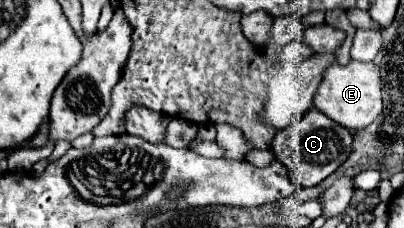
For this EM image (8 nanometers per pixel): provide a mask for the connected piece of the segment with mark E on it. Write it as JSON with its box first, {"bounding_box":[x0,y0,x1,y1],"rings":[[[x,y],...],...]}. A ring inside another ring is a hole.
{"bounding_box":[314,60,382,132],"rings":[[[350,60],[346,66],[342,64],[332,64],[326,70],[326,76],[316,90],[314,96],[314,106],[324,112],[328,118],[334,122],[340,122],[340,126],[348,128],[350,132],[358,132],[364,126],[372,124],[380,112],[382,112],[382,76],[380,76],[380,66],[374,62],[360,62],[360,60]]]}

